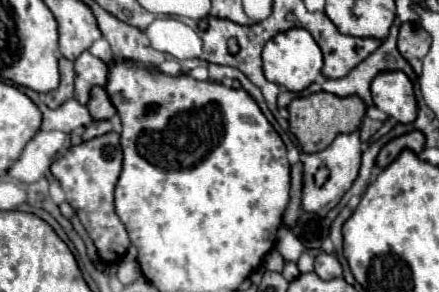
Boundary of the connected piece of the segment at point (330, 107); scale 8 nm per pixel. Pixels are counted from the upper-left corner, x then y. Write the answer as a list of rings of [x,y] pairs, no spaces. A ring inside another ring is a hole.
[[[316,92],[304,98],[294,98],[288,104],[290,112],[290,130],[296,134],[296,138],[302,144],[304,152],[320,152],[330,142],[344,132],[354,132],[360,128],[364,116],[366,116],[366,104],[358,96],[334,96],[330,92]]]

